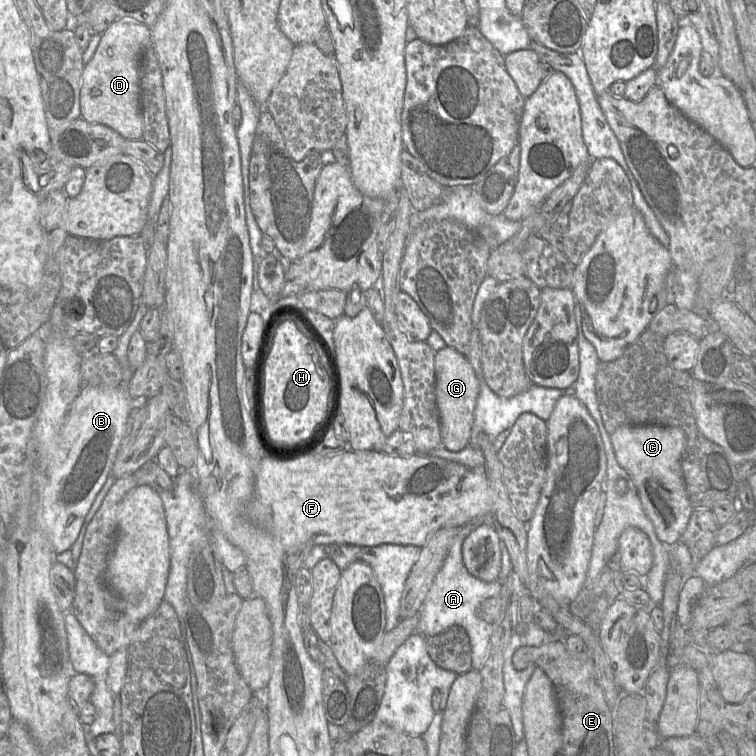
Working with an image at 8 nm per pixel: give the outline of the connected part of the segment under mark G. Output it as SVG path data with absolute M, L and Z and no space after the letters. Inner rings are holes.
M444 346L436 351L434 366L435 395L442 445L449 451L458 452L465 448L470 441L479 383L467 357L449 346Z

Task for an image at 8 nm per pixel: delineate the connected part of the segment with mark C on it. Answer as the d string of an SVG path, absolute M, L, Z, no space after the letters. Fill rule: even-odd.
M622 425L611 434L610 439L619 464L630 474L635 483L644 512L653 523L657 538L667 546L673 547L681 540L694 510L688 498L681 469L681 456L687 440L685 432L675 426Z

